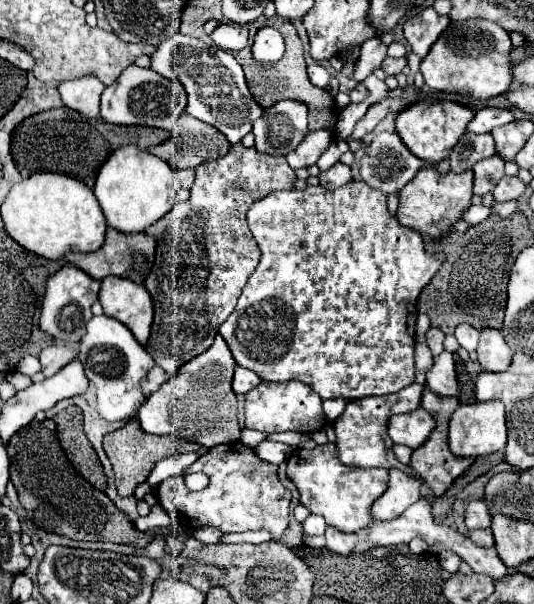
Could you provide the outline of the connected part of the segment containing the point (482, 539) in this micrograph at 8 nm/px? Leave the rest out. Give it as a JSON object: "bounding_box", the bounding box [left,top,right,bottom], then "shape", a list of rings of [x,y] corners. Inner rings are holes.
{"bounding_box":[467,529,493,547],"shape":[[[481,529],[481,531],[469,531],[467,539],[471,539],[479,547],[493,547],[493,533],[491,529]]]}

